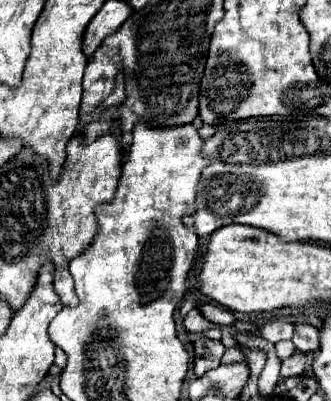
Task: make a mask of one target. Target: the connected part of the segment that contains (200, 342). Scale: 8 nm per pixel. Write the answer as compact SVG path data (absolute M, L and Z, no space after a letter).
M203 334L195 335L194 347L194 373L202 377L206 371L220 365L220 357L224 354L224 345L221 341L211 340Z

